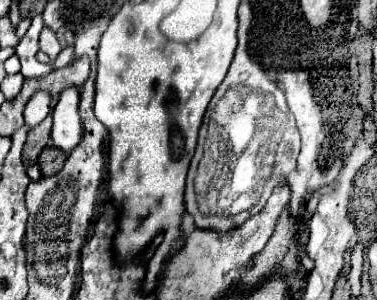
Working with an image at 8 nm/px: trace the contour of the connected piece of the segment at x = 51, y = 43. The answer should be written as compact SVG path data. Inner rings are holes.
M43 28L43 32L41 32L41 40L39 40L39 46L41 46L41 50L51 58L51 64L53 64L55 58L59 56L59 52L61 52L61 44L59 44L57 36L55 36L49 28Z

